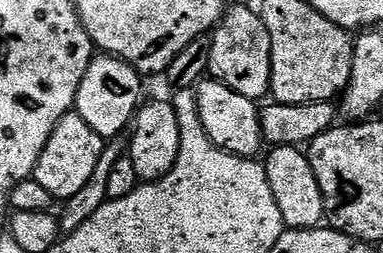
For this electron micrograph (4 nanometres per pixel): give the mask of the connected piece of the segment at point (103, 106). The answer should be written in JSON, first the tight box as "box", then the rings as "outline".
{"box":[74,55,144,139],"outline":[[[110,55],[92,56],[89,67],[85,71],[85,79],[81,79],[81,87],[75,96],[74,112],[81,115],[81,119],[85,119],[85,123],[89,123],[89,127],[93,127],[93,131],[97,131],[97,135],[101,135],[104,139],[115,139],[123,128],[130,126],[134,122],[135,114],[138,113],[141,104],[139,96],[143,93],[144,78],[136,69],[129,64],[128,61],[122,61],[120,57]]]}

